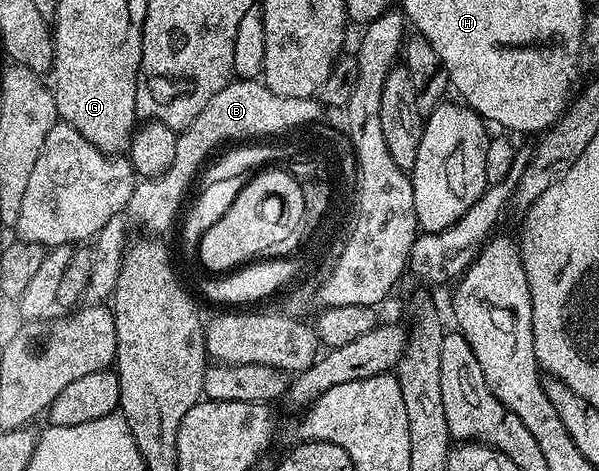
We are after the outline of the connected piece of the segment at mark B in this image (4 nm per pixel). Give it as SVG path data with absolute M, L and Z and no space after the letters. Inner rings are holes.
M231 79L224 90L220 90L220 94L216 94L212 102L204 106L204 110L200 110L198 117L178 132L176 158L172 158L172 166L168 166L166 173L157 180L143 179L135 187L133 212L140 214L143 222L172 219L178 212L178 195L193 182L198 167L221 140L242 142L247 139L245 136L274 138L278 136L277 132L298 130L304 126L301 124L321 121L324 108L316 101L314 98L284 98L280 94L272 94L272 90L268 90L265 83L258 80Z

